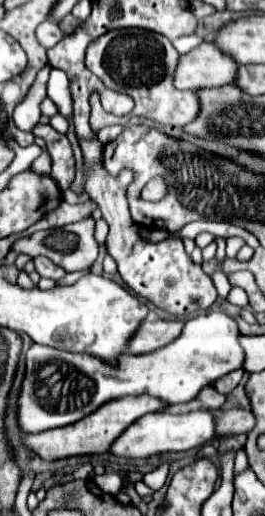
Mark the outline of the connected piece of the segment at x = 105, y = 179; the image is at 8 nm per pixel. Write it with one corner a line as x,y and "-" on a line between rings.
87,140
79,142
85,166
91,168
91,176
87,178
85,190
99,204
99,210
103,212
103,220
109,224
107,234
107,252
117,262
117,270
123,278
123,282
139,296
153,302
157,308
167,310
175,316
191,316
195,312
207,310
217,300
217,288
213,280
201,270
199,264
195,264
189,254
183,248
183,242
179,238
165,238
163,242
147,242
139,236
139,226
131,220
129,208
127,208
127,182
117,176
111,178
103,168
103,144
99,140

